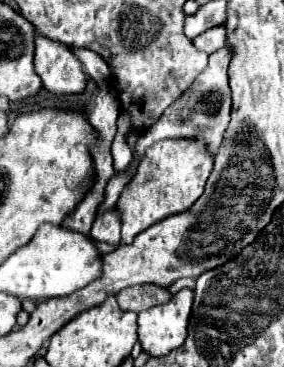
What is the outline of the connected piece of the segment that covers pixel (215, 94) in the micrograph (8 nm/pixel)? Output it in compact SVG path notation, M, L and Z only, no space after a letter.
M221 48L217 52L213 52L209 56L209 64L207 68L197 76L197 80L191 84L191 88L187 92L183 92L159 118L159 122L155 122L155 126L151 126L149 130L145 130L135 146L133 146L133 162L135 158L143 158L145 150L163 140L163 138L193 138L193 136L203 136L207 142L207 148L211 148L211 154L217 152L217 148L223 142L223 134L227 130L229 124L229 114L231 114L231 90L229 90L229 82L227 82L227 66L231 62L231 48Z

